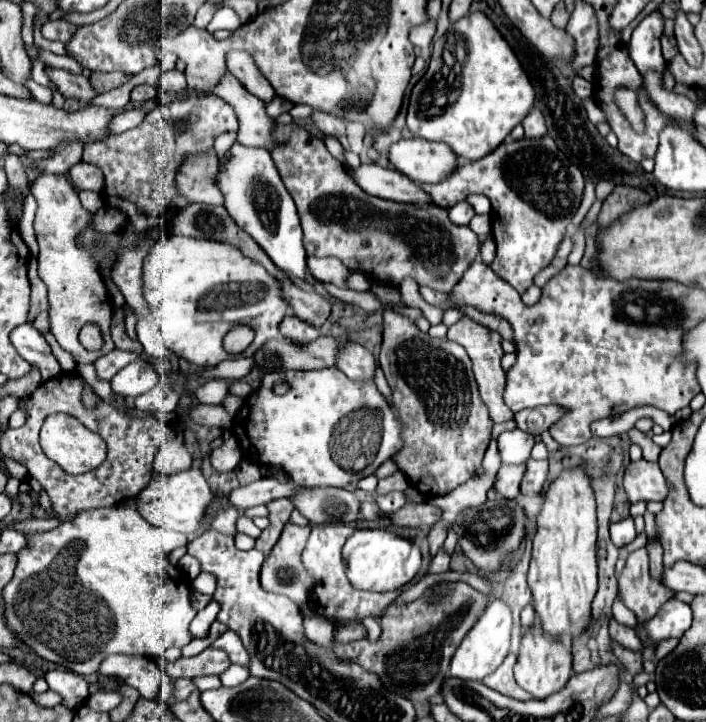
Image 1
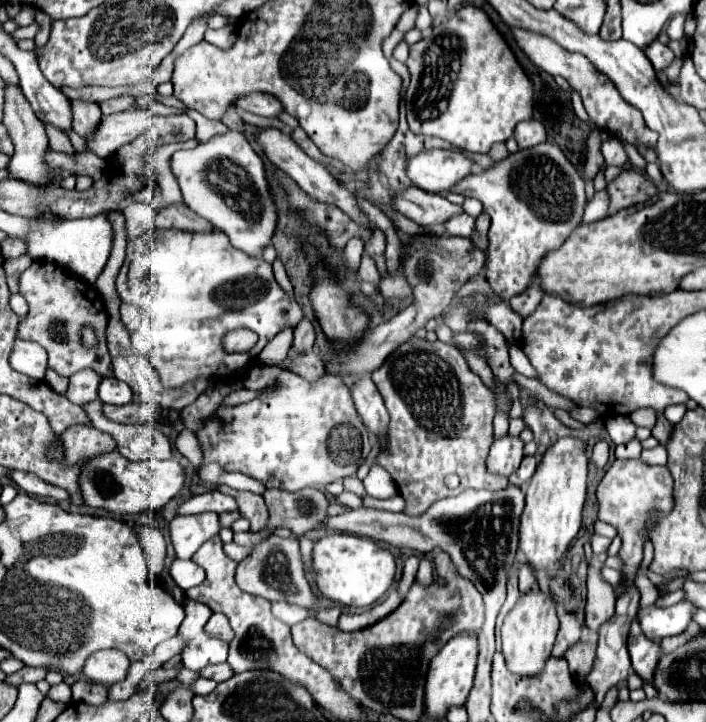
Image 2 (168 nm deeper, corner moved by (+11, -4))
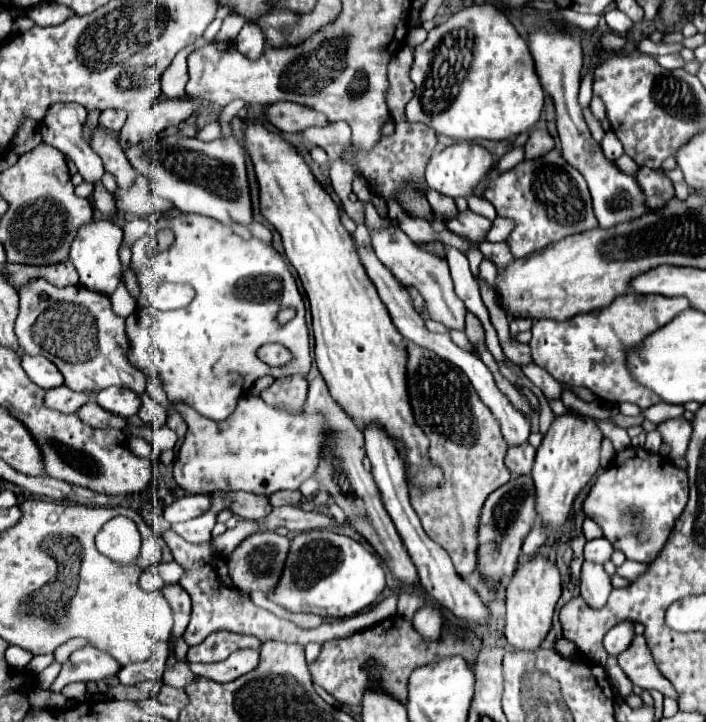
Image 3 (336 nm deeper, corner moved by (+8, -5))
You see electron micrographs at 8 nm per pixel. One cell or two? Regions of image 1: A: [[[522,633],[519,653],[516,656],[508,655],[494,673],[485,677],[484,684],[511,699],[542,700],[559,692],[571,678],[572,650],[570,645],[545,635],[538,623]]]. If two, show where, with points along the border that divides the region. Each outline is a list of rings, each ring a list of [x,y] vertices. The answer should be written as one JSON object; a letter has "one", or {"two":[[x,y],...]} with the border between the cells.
{"A":{"two":[[516,656],[512,666],[514,681],[533,698]]}}

